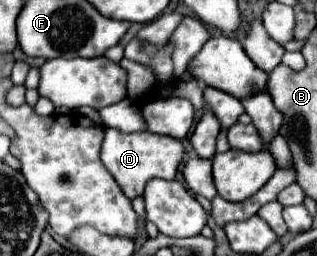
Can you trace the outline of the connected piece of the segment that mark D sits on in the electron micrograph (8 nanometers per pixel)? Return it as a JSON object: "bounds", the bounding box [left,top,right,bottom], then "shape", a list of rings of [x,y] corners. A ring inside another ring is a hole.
{"bounds":[101,128,185,198],"shape":[[[113,128],[105,130],[105,140],[101,146],[101,160],[105,168],[113,174],[127,198],[143,196],[145,184],[151,178],[177,178],[177,170],[183,162],[185,146],[183,140],[171,136],[159,136],[151,132],[119,132]]]}

